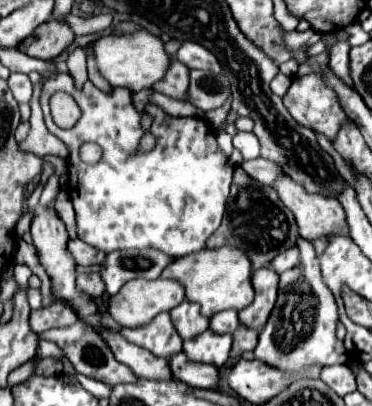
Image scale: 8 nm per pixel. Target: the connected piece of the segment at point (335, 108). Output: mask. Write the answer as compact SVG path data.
M311 73L301 79L293 79L283 103L297 123L319 131L329 139L335 139L339 127L349 121L337 95L323 85L321 75Z

